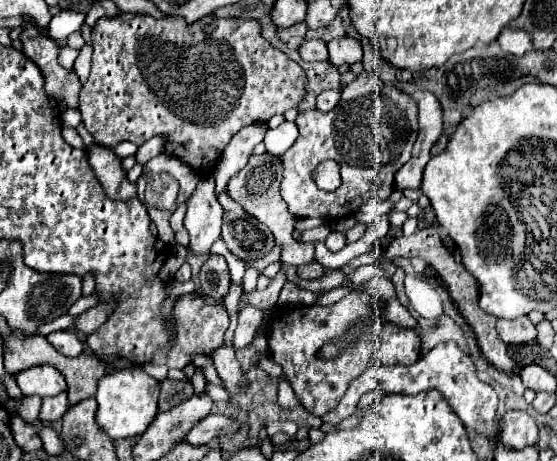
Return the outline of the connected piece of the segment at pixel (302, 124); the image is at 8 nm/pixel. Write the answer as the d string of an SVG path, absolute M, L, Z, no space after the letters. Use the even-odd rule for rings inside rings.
M361 72L341 90L341 100L331 112L299 112L295 118L299 138L281 156L281 198L289 214L295 218L343 218L357 212L375 188L383 188L387 200L395 188L395 172L411 156L419 132L417 114L417 102L411 96L367 72ZM323 160L335 160L341 166L343 184L333 192L319 190L311 178L311 172Z

